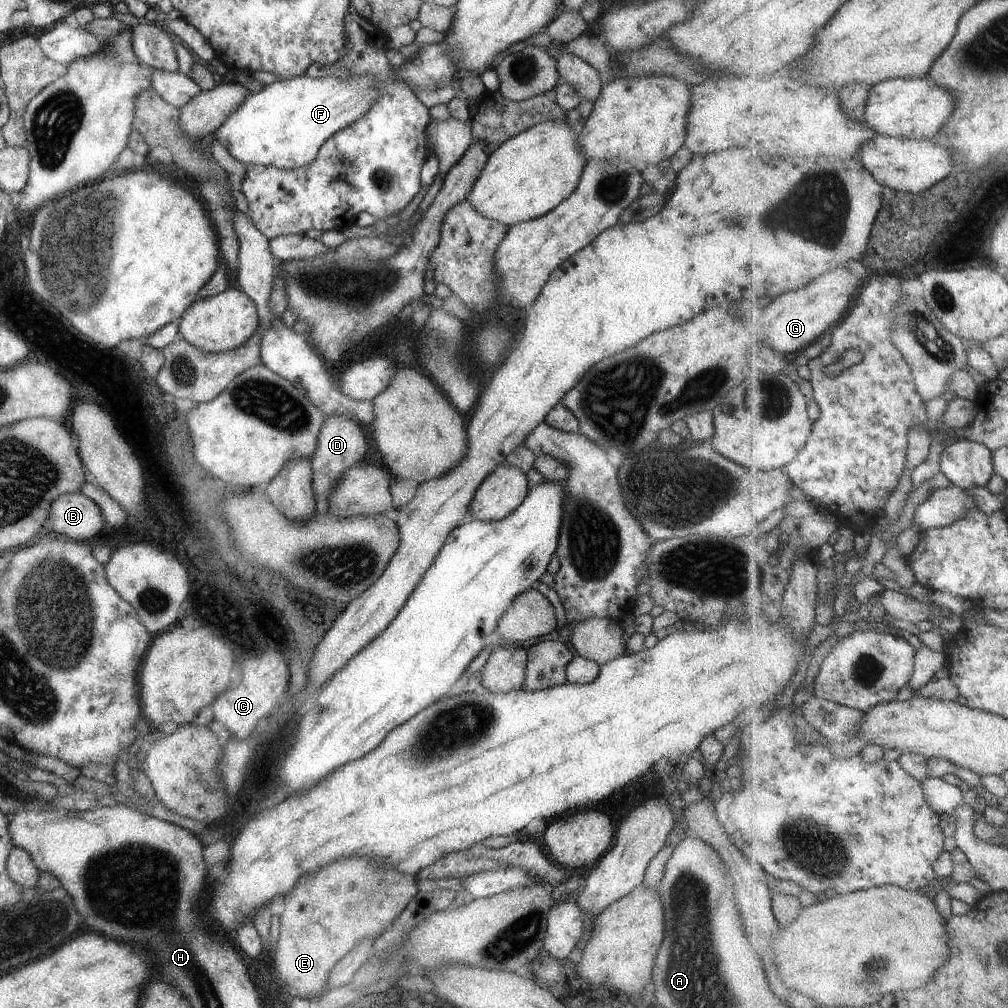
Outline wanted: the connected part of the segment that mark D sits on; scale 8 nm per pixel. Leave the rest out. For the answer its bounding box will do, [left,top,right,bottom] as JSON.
[310,416,365,514]

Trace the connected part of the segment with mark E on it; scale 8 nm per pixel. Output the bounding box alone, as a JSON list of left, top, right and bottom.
[275,856,418,1000]

